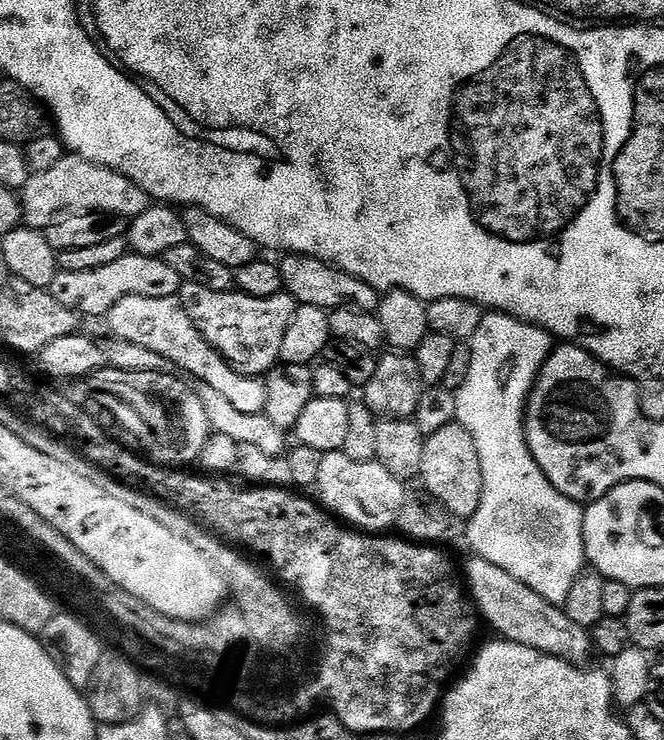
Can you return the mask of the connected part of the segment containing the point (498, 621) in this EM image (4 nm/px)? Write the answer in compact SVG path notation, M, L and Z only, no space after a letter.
M473 555L471 559L472 561L468 564L466 588L470 593L475 611L482 617L483 623L485 620L496 631L493 633L497 637L522 646L530 646L539 652L557 656L560 660L569 660L572 664L583 665L587 661L584 659L590 654L593 655L594 647L589 629L578 626L578 622L570 622L563 607L546 602L546 598L534 594L534 590L530 590L530 586L518 582L518 578L510 578L510 574L506 574L506 570L502 570L502 566L494 566L494 562L486 562L486 558L478 555Z

